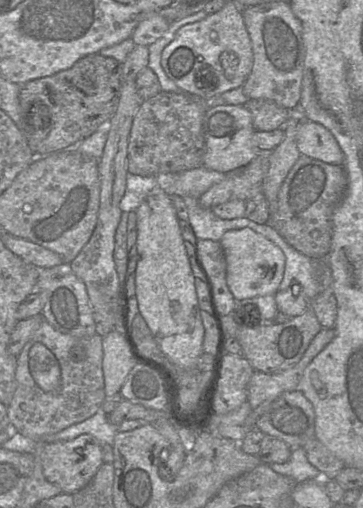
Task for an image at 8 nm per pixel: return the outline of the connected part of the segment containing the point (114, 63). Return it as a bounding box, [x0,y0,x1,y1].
[16,53,123,158]

